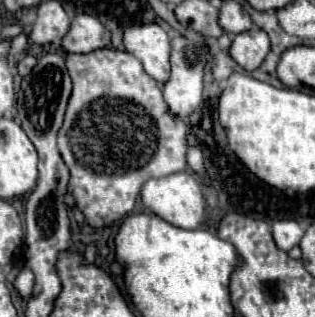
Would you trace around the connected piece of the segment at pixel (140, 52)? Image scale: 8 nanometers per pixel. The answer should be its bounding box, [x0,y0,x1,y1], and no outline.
[123,23,171,85]

